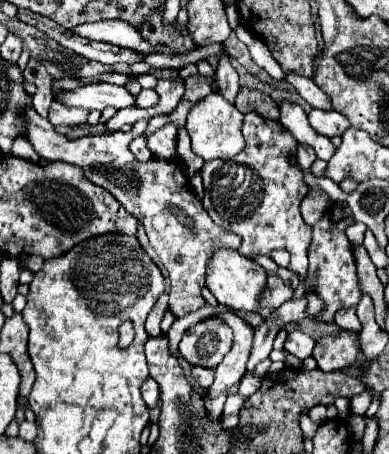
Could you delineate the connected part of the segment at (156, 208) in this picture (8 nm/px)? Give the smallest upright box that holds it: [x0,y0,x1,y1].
[22,106,240,318]

